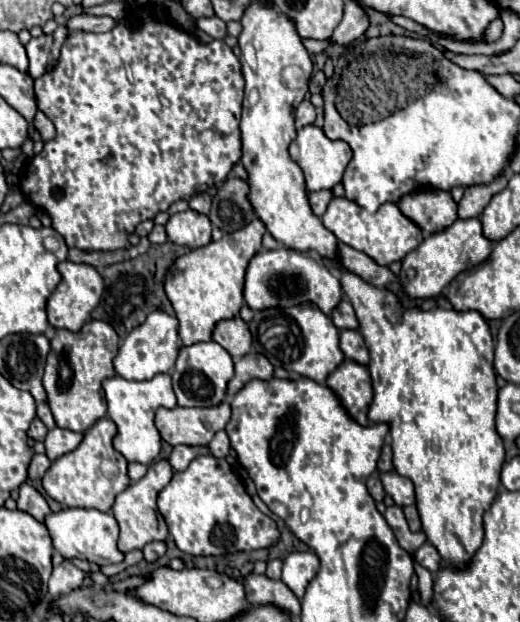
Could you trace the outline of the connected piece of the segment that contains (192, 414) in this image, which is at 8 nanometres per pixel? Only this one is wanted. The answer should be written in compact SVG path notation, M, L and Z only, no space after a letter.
M229 404L217 408L159 408L155 426L161 438L171 446L207 446L219 430L225 430L231 420Z

